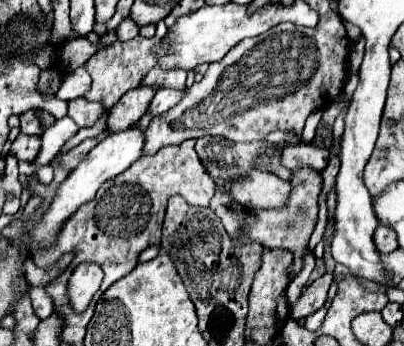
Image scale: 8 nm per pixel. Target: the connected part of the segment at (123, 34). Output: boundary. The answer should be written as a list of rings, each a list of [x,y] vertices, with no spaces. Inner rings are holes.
[[[125,18],[125,20],[115,28],[115,34],[117,34],[117,40],[127,42],[127,40],[133,40],[133,38],[139,34],[139,26],[133,22],[133,18]]]

